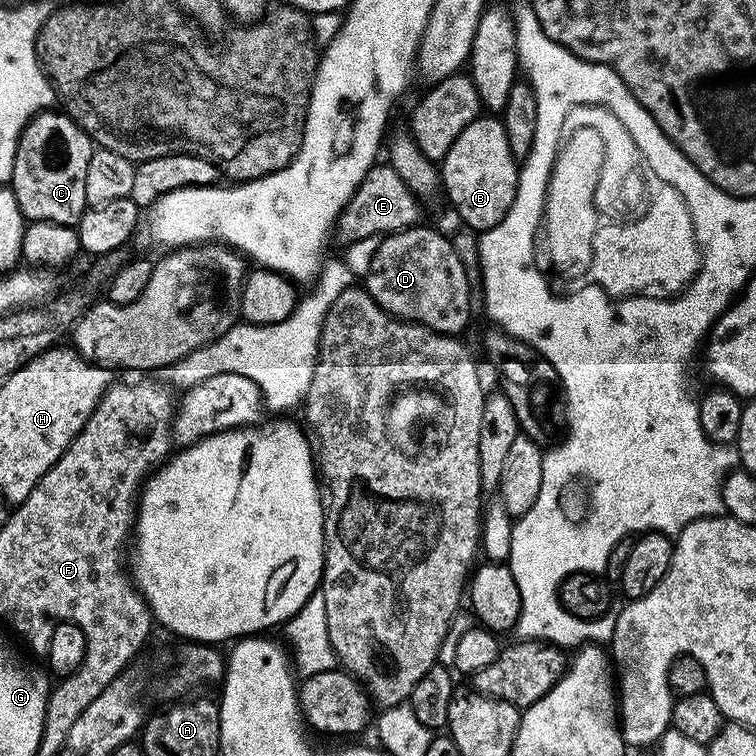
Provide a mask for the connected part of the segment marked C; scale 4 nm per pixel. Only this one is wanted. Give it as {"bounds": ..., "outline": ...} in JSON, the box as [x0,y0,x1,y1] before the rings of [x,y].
{"bounds":[10,110,94,226],"outline":[[[45,110],[33,116],[16,143],[10,187],[18,198],[25,221],[54,222],[76,226],[90,208],[86,196],[86,170],[94,142],[60,110]]]}

